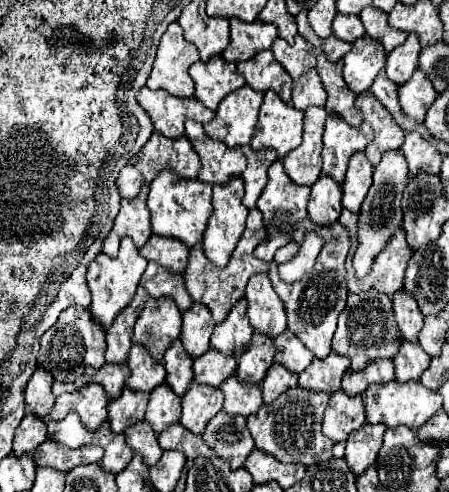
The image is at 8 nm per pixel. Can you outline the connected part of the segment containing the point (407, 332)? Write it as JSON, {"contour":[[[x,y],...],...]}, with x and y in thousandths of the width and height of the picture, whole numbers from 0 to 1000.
{"contour":[[[893,589],[889,598],[875,602],[875,634],[898,687],[911,695],[929,695],[929,638],[938,642],[938,667],[942,667],[942,638],[924,606],[902,589]]]}

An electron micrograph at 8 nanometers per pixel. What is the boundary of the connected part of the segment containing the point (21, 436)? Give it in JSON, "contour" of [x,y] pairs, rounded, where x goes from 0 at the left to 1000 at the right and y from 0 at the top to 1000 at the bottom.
{"contour":[[[60,841],[47,858],[47,866],[33,874],[33,894],[29,894],[29,923],[69,923],[87,902],[105,894],[105,862],[100,854]]]}

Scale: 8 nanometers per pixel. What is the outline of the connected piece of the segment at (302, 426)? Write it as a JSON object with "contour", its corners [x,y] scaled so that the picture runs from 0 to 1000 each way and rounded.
{"contour":[[[679,789],[639,793],[608,821],[586,821],[572,841],[550,850],[550,870],[568,894],[568,907],[630,943],[679,943],[728,939],[742,923],[742,898],[719,886],[715,858],[719,837],[733,817],[733,801],[706,801]]]}

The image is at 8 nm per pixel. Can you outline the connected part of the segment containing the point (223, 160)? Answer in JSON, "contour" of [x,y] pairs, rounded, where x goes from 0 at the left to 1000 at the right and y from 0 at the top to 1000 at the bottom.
{"contour":[[[416,244],[412,276],[425,285],[452,333],[439,366],[465,374],[506,374],[510,362],[532,358],[546,346],[546,317],[537,301],[510,301],[497,297],[497,289],[465,280],[448,252]]]}

